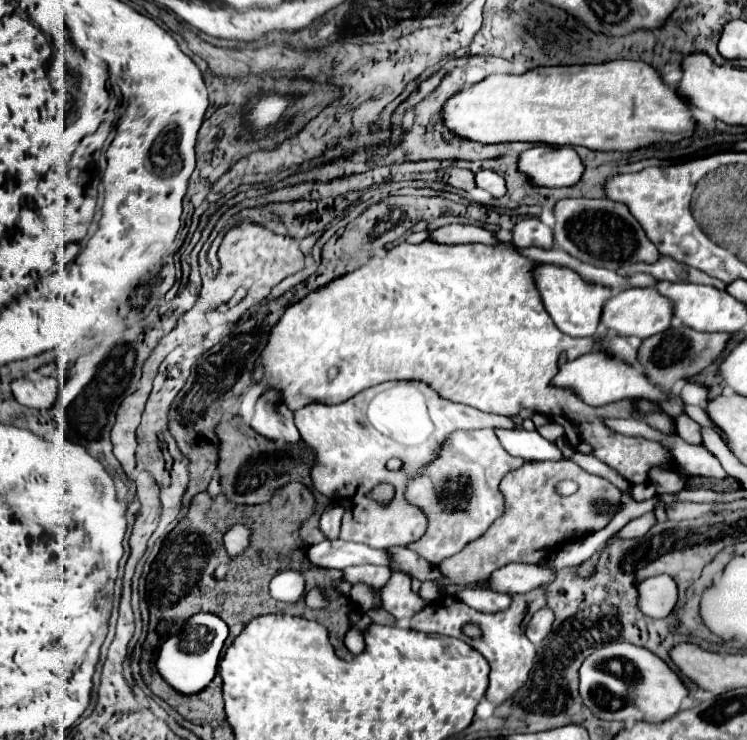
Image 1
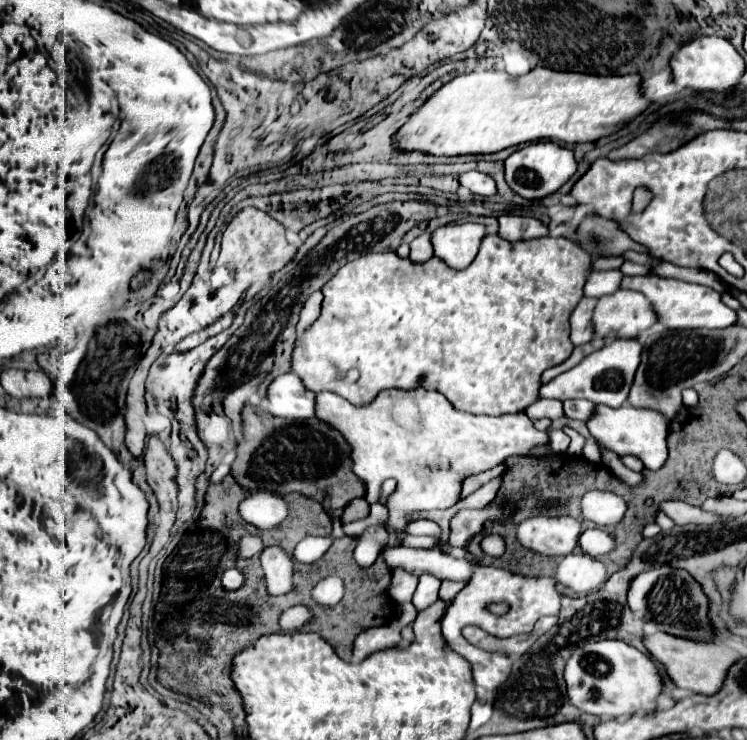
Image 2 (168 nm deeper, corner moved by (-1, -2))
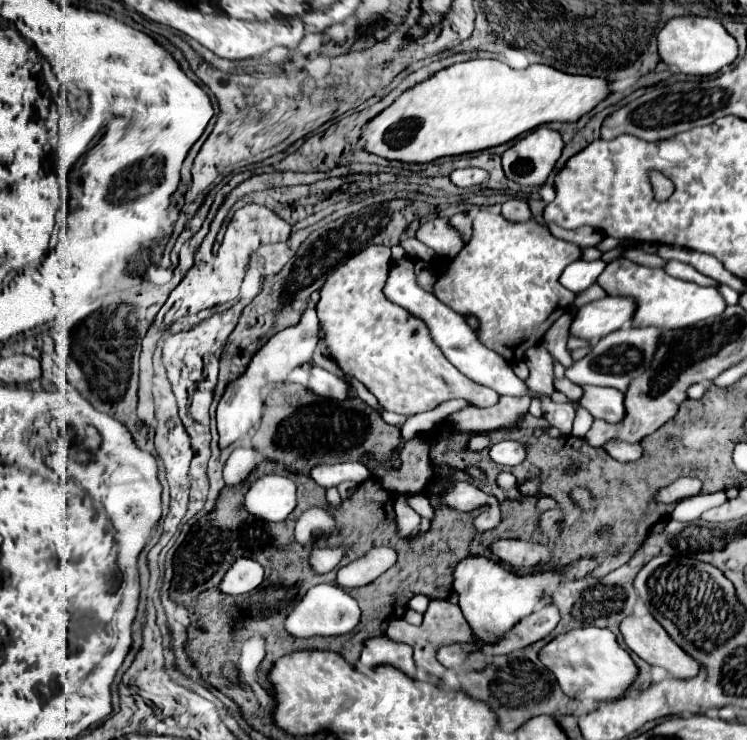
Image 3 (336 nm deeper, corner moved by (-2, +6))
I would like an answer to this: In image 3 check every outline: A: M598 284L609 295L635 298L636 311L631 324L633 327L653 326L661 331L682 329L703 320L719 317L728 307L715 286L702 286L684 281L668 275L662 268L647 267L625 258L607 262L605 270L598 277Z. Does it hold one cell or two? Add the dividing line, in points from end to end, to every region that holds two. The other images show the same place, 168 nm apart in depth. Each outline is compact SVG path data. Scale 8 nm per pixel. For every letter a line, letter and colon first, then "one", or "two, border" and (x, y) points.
A: one

